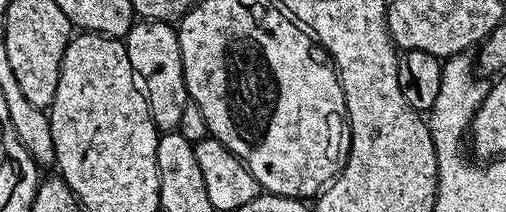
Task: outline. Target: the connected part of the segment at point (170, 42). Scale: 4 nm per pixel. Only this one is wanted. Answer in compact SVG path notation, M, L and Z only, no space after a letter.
M137 19L123 37L126 54L132 63L137 81L144 93L150 118L161 133L177 131L182 114L190 102L186 74L182 70L182 50L178 42L178 31L164 21Z

